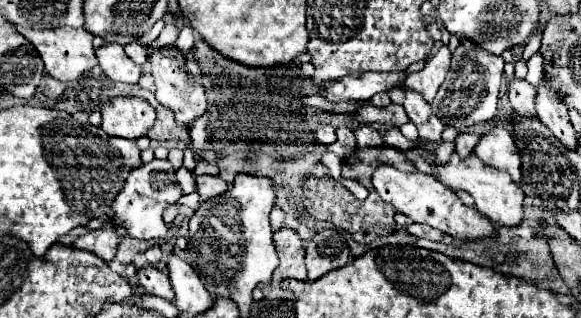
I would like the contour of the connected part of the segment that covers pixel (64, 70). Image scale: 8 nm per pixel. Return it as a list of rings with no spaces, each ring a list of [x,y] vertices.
[[[16,27],[20,35],[24,35],[38,51],[38,55],[44,61],[46,73],[58,81],[76,81],[82,73],[90,71],[98,61],[94,55],[92,47],[92,35],[84,29],[74,29],[74,27],[58,27],[58,29],[46,29],[46,31],[34,31],[26,27]]]

